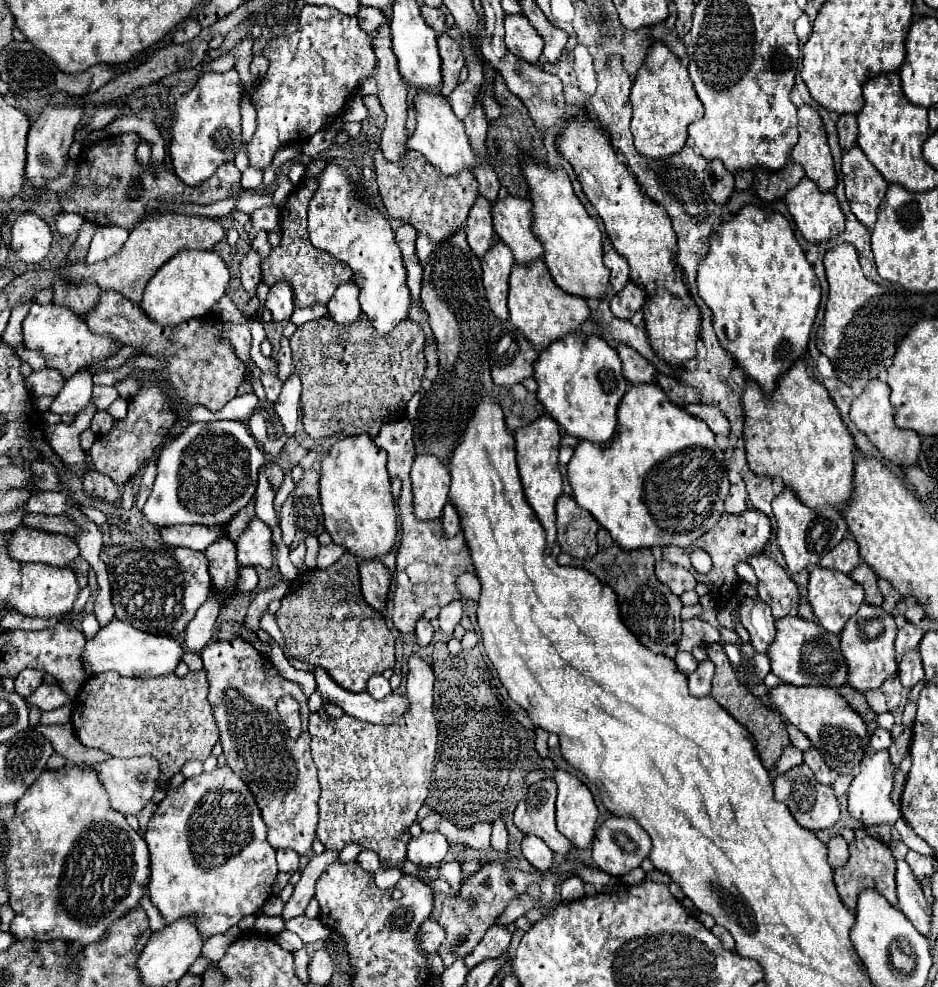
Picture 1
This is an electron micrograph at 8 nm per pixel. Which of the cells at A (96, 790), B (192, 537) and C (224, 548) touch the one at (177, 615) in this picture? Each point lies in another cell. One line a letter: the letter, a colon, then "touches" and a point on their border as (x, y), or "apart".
A: apart
B: touches (180, 546)
C: touches (208, 568)

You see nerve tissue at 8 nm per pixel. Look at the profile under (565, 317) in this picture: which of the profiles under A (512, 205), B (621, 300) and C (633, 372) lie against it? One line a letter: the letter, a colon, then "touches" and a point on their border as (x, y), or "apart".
A: touches (528, 263)
B: apart
C: apart

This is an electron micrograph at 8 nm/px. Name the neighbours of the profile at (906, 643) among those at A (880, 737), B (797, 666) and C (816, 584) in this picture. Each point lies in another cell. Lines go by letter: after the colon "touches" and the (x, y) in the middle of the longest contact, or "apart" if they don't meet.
A: apart
B: apart
C: apart

